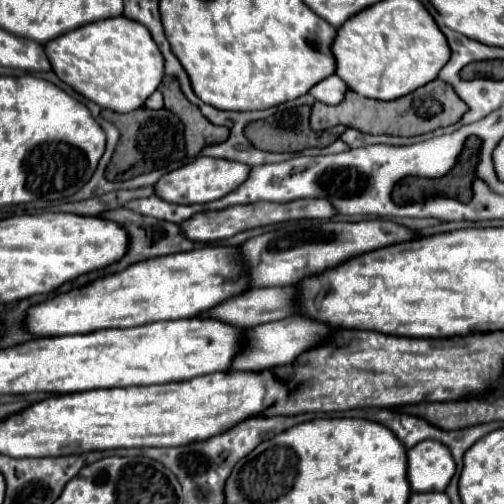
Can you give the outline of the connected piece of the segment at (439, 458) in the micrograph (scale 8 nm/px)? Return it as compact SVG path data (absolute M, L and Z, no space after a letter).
M420 441L408 449L408 481L412 491L444 491L456 471L450 449L440 441Z

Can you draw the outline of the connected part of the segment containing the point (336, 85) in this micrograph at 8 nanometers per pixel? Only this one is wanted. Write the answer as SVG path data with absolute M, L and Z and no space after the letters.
M330 75L324 81L316 83L308 93L326 105L338 105L344 99L344 93L348 91L346 83L338 75Z

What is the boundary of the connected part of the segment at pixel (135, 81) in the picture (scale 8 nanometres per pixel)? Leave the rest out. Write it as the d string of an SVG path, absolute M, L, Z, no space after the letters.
M124 15L72 29L48 41L44 51L60 81L70 85L82 97L116 113L130 113L142 107L164 75L164 57L148 29Z

